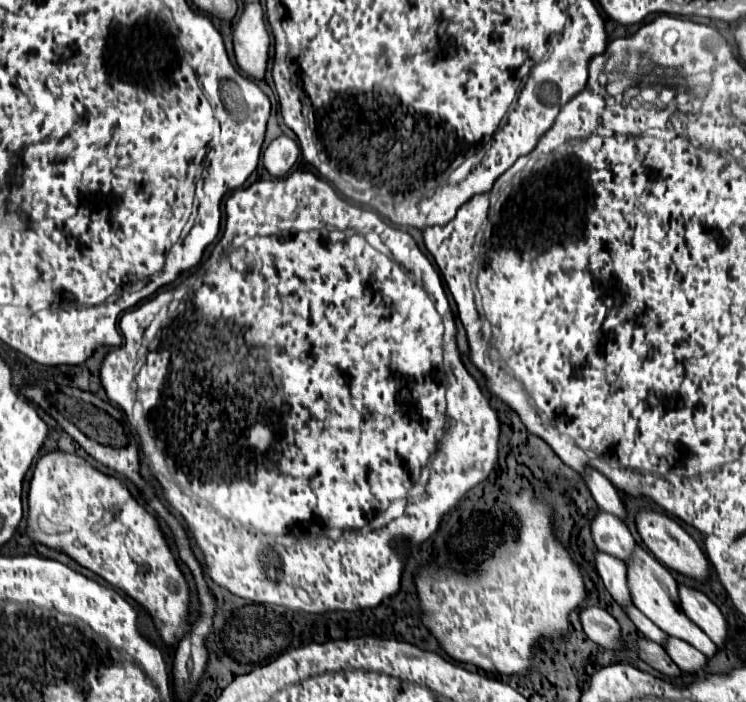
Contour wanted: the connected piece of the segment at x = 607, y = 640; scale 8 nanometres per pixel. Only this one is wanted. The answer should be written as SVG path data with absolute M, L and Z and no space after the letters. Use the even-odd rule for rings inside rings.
M589 606L581 610L581 624L585 634L599 646L617 650L621 648L621 630L617 620L599 606Z

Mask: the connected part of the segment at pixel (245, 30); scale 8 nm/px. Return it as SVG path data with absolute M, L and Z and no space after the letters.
M245 4L233 30L233 48L239 68L253 80L265 78L269 58L269 34L259 4Z

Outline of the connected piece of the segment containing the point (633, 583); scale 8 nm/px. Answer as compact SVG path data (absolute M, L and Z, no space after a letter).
M635 546L631 560L627 562L627 578L629 578L629 592L631 592L631 600L635 602L635 606L647 616L651 618L665 634L669 636L677 636L685 642L689 642L691 646L695 646L697 650L701 650L707 658L711 658L717 652L717 646L713 644L713 640L699 630L697 624L693 624L681 610L679 606L679 596L677 596L677 582L671 576L671 572L653 556L649 554L645 548Z

